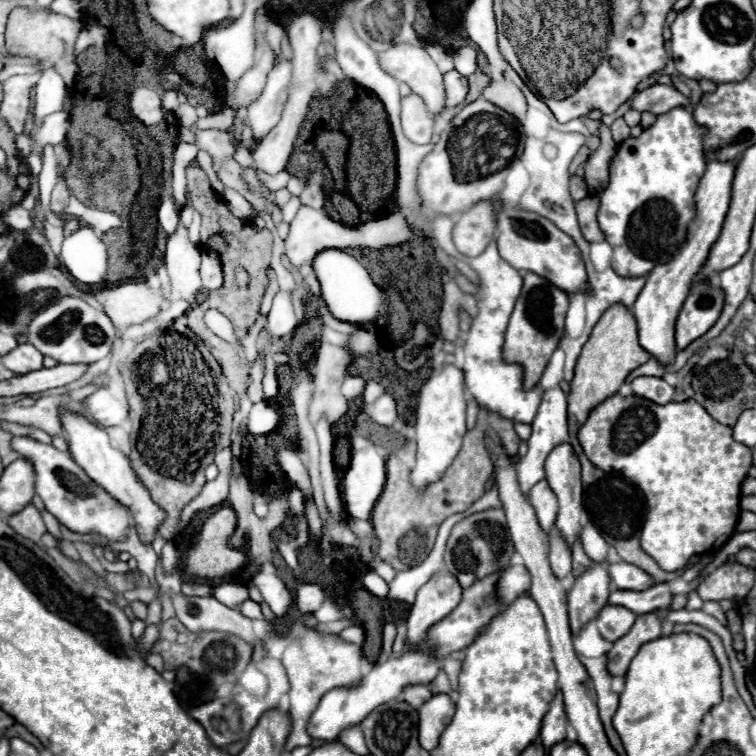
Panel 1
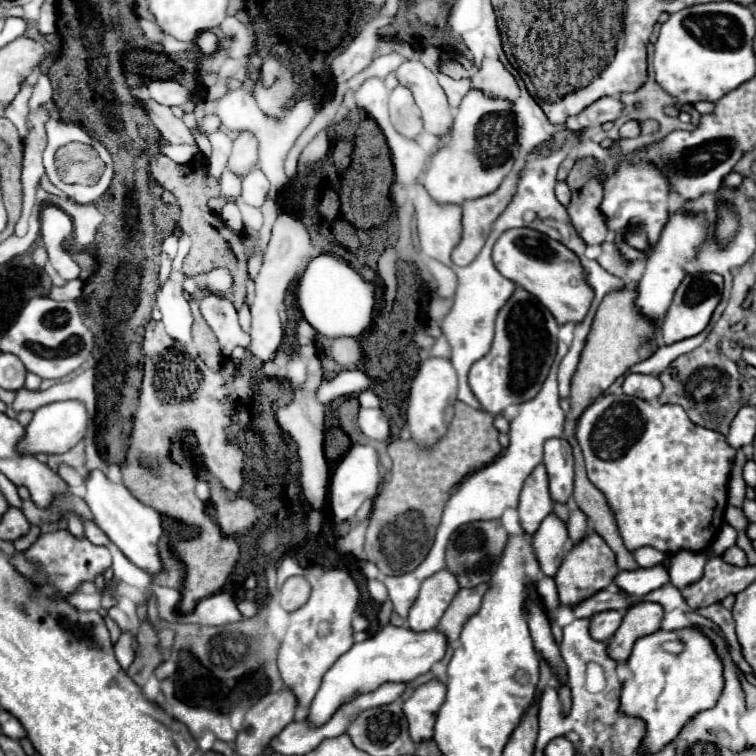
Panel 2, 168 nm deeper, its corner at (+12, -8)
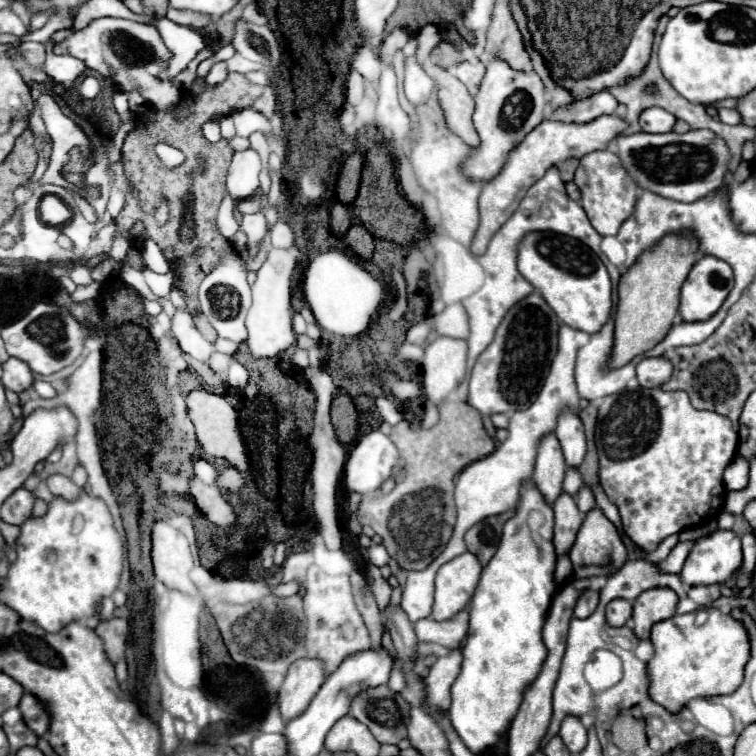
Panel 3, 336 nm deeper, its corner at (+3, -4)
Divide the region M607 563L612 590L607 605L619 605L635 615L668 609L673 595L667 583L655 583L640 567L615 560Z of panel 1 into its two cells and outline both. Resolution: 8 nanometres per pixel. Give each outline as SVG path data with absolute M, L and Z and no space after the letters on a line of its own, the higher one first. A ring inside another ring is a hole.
M615 560L615 562L612 565L611 561L607 563L612 588L642 591L655 584L654 578L640 567L622 560Z
M655 583L642 591L612 588L607 605L619 605L630 609L635 615L668 609L673 595L667 583Z

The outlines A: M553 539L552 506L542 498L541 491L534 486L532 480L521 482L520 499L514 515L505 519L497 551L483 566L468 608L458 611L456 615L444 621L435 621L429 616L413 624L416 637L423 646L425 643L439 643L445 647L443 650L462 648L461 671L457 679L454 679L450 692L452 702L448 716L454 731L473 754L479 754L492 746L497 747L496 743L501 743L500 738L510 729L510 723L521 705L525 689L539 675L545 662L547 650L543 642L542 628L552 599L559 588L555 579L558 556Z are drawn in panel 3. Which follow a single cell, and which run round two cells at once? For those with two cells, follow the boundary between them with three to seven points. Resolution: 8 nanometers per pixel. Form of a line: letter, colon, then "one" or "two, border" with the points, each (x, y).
A: two, border (467, 609), (469, 617), (467, 632), (461, 646)

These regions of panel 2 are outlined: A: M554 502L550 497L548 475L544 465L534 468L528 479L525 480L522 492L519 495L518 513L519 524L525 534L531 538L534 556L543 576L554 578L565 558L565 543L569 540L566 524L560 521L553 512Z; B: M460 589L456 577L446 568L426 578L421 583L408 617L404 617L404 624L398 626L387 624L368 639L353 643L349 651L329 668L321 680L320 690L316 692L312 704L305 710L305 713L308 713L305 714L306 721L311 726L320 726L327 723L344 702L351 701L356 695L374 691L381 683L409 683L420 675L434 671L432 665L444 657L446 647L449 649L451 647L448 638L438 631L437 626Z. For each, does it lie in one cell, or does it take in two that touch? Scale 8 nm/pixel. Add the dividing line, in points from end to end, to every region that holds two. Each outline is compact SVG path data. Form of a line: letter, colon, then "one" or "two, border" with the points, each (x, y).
A: two, border (553, 512), (540, 524), (530, 536)
B: two, border (403, 624), (415, 631), (436, 628)

